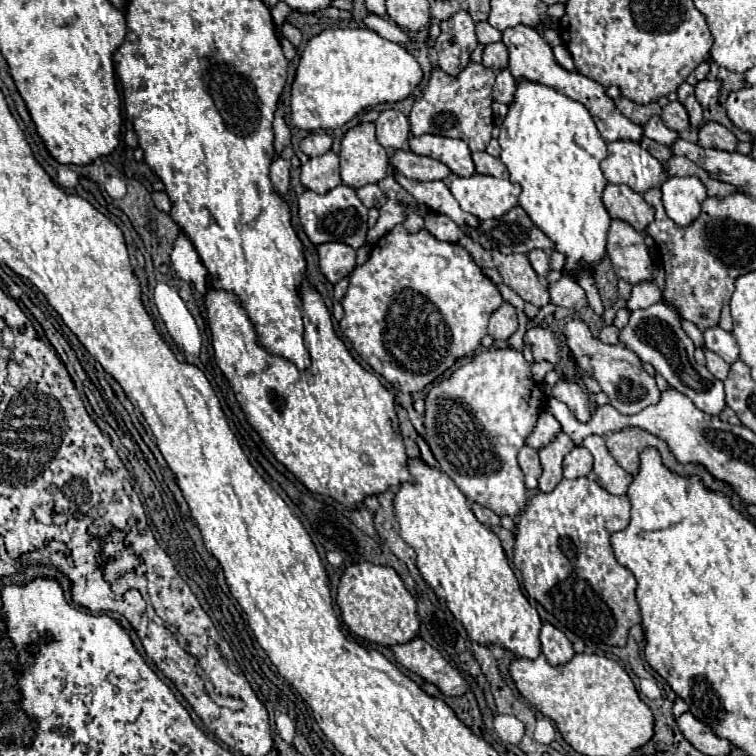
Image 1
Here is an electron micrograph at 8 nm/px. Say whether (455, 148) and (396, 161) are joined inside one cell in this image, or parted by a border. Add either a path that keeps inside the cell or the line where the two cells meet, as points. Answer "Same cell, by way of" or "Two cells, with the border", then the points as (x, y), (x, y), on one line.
Two cells, with the border (406, 148), (417, 155), (441, 161), (441, 163), (444, 163), (451, 169), (454, 176)

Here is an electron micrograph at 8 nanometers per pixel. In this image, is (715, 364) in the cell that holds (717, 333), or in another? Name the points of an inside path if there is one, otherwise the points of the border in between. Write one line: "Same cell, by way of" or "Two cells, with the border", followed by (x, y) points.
Two cells, with the border (704, 348), (717, 353), (730, 366)

